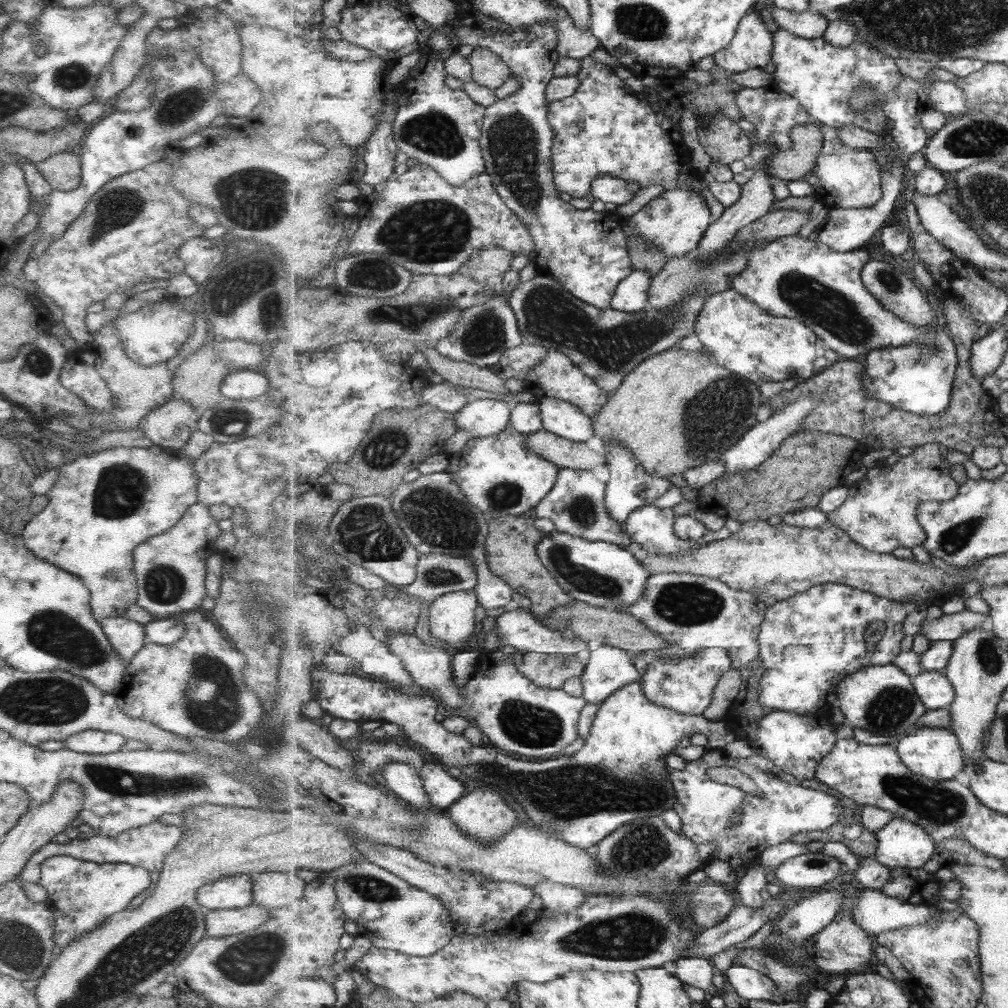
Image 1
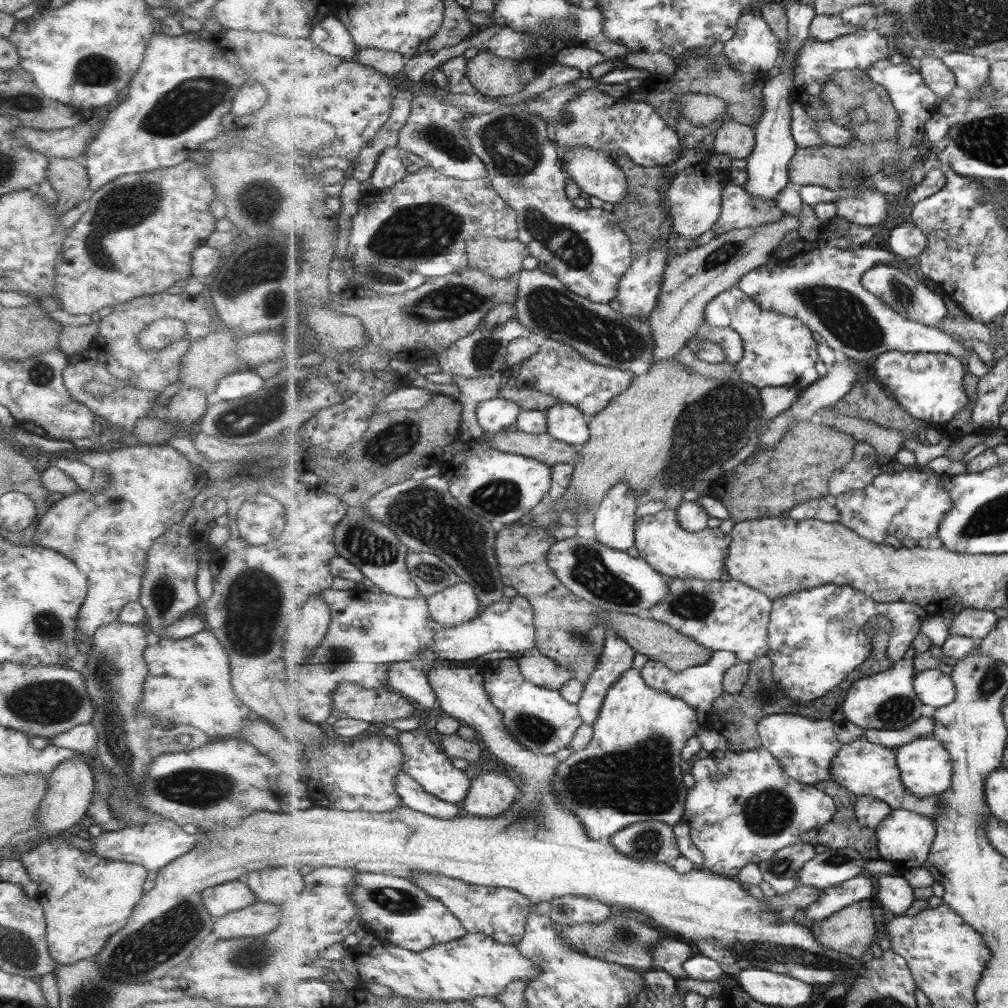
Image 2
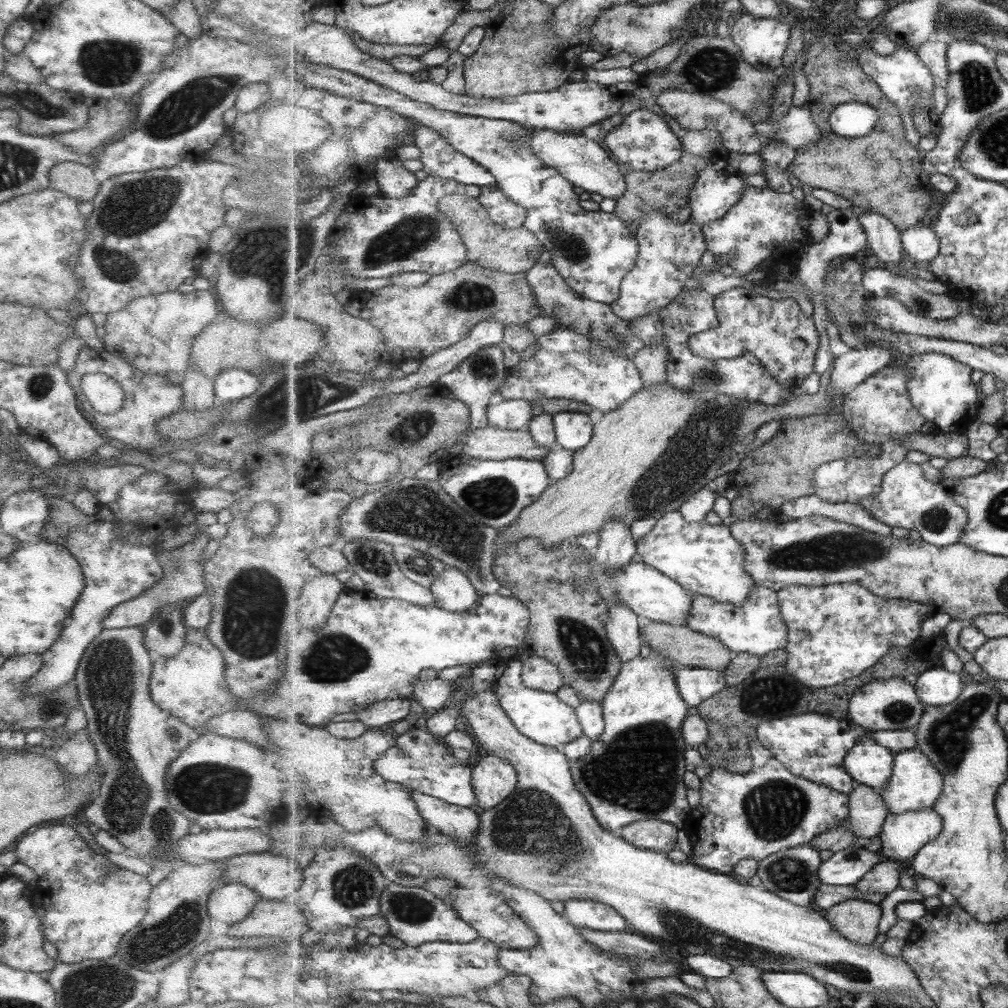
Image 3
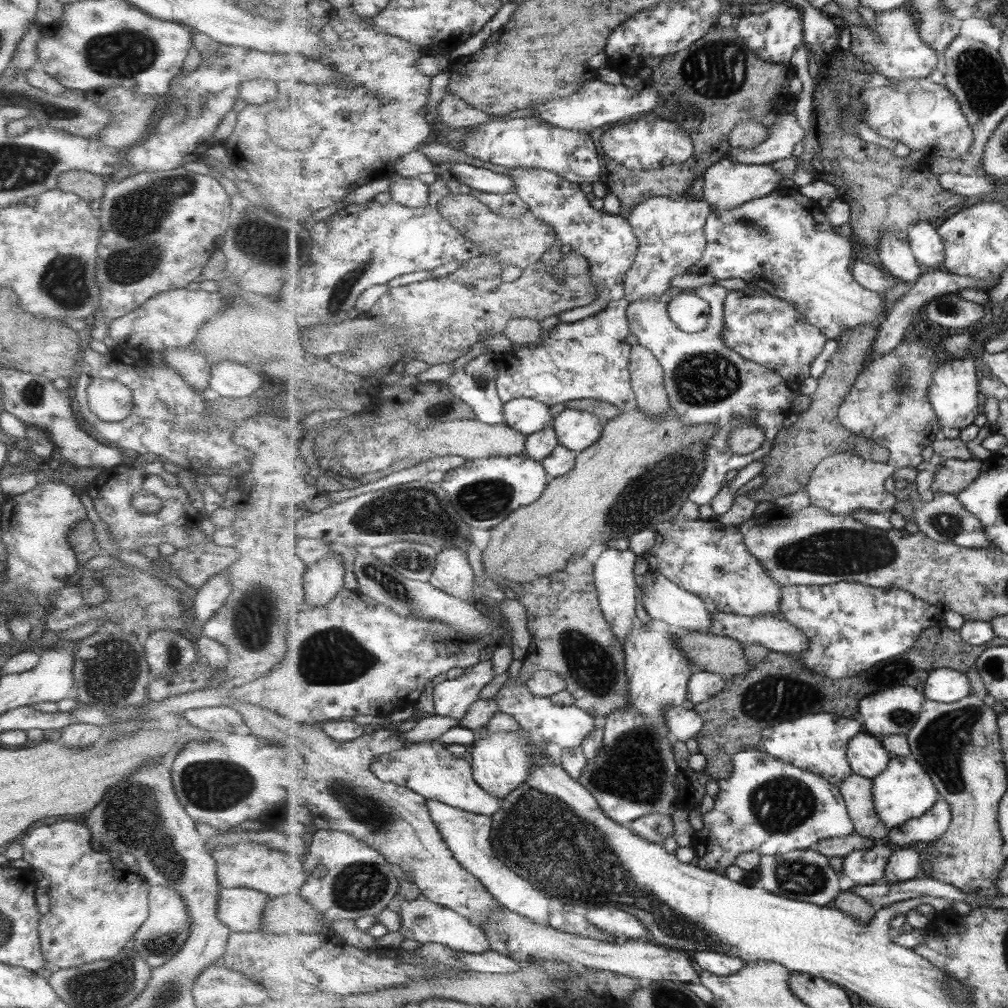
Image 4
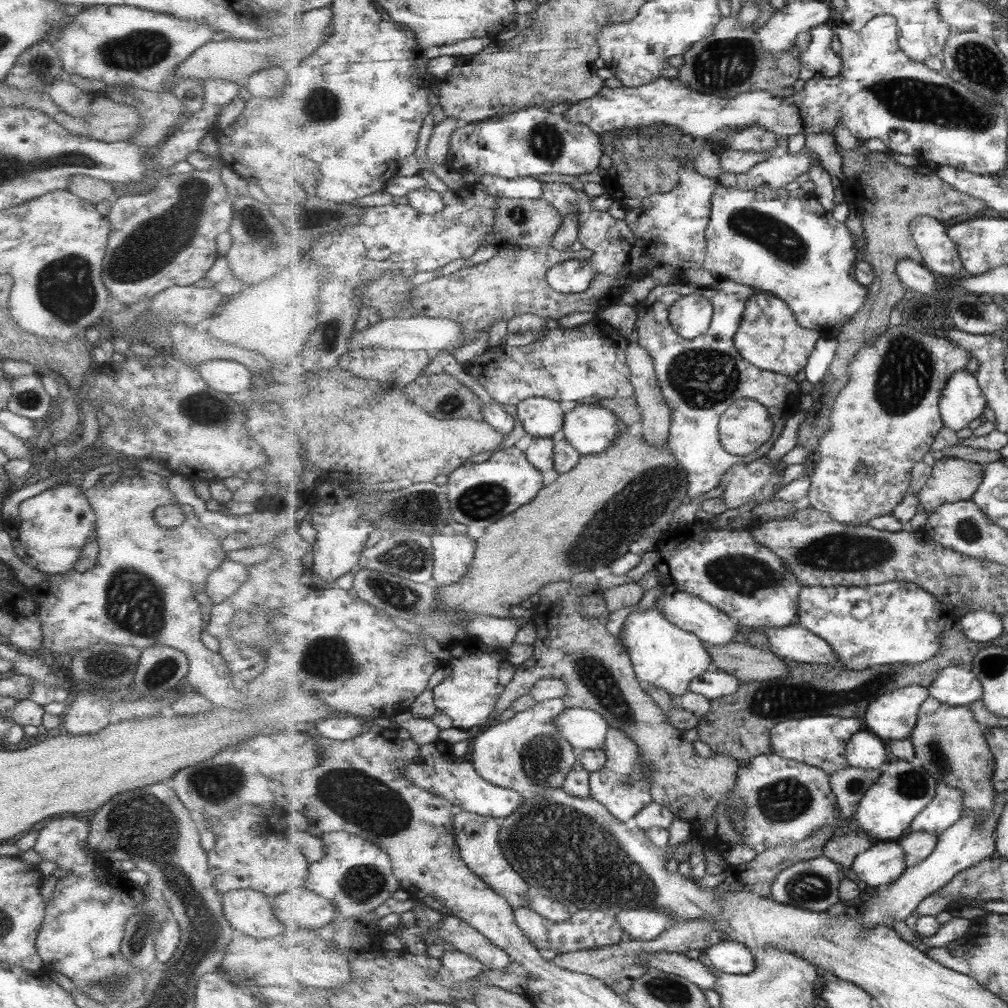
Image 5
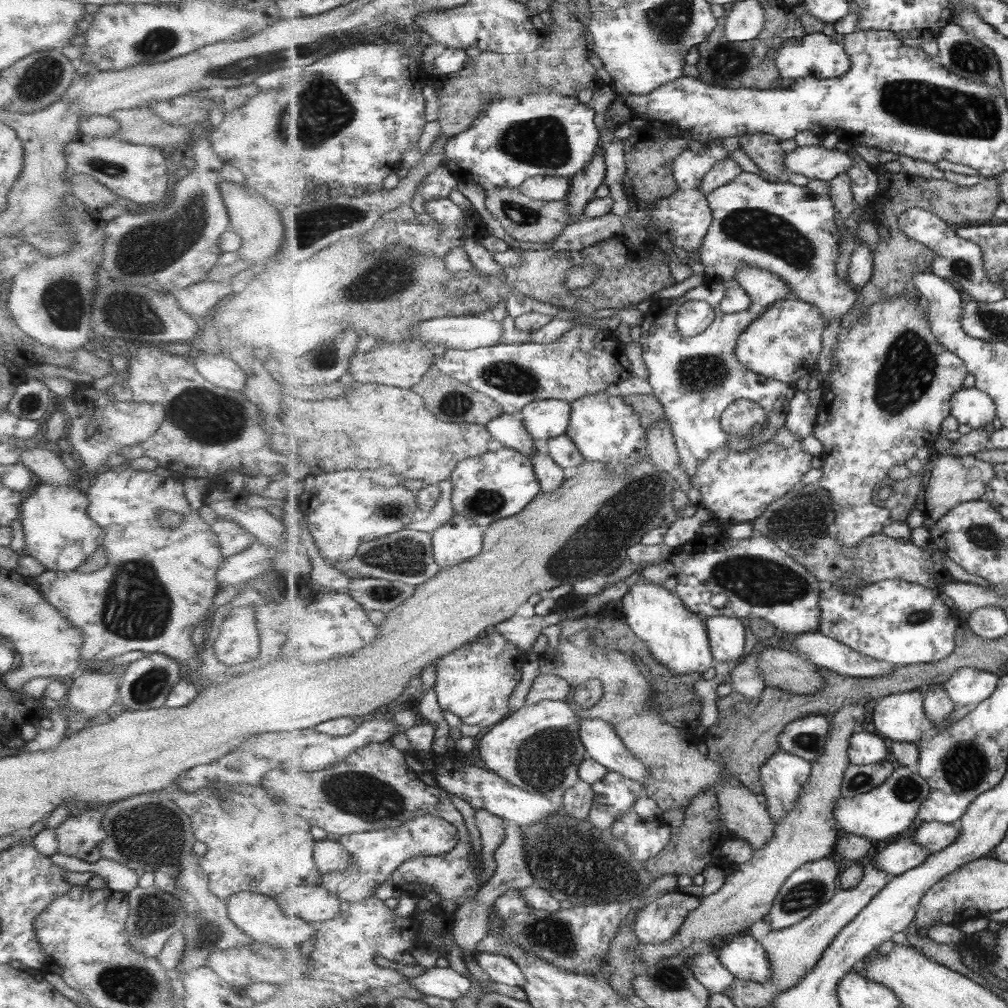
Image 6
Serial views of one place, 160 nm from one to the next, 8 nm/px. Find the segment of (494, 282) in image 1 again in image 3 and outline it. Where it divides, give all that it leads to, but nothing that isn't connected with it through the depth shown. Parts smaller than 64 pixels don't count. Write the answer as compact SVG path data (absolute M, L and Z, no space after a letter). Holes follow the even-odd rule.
M451 194L440 200L440 209L451 219L461 241L467 248L467 261L489 270L506 273L526 273L531 270L545 252L539 239L524 226L516 229L503 228L495 224L484 206L471 195Z

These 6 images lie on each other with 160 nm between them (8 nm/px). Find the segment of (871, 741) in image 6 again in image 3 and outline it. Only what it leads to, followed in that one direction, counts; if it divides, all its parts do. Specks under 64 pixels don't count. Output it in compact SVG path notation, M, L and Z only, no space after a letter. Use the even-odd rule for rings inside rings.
M870 734L857 741L844 758L847 772L860 784L882 793L892 779L896 753L877 743Z

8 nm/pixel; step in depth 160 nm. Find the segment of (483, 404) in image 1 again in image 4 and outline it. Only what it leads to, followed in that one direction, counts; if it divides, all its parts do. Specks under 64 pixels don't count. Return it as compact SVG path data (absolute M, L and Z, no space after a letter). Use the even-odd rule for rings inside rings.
M513 399L504 404L504 424L530 435L552 426L551 406L535 399Z

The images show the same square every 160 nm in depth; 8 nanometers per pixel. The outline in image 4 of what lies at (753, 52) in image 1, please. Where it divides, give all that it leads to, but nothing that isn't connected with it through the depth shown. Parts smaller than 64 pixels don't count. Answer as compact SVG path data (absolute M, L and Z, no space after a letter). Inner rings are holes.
M788 2L777 3L763 13L743 14L735 22L737 32L745 39L749 48L759 56L773 63L788 64L792 56L804 44L804 13L797 5Z

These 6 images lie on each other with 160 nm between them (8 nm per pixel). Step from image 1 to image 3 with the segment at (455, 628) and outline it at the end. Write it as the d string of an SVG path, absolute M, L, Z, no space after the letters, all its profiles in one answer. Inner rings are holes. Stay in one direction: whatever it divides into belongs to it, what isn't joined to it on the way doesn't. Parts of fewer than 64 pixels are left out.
M448 565L445 572L433 582L431 590L437 597L437 607L448 612L473 611L483 596L464 572Z

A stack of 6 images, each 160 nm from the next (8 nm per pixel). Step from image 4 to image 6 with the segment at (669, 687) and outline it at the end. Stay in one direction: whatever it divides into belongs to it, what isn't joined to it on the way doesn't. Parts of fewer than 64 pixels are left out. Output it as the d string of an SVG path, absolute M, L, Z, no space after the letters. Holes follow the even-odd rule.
M644 572L641 574L640 579L628 590L622 598L623 607L621 611L622 617L633 629L633 632L648 644L649 651L657 657L657 661L661 665L665 665L667 669L673 671L675 675L687 675L689 673L704 673L715 662L715 657L712 654L712 648L709 641L709 628L705 625L705 617L701 614L693 613L685 602L677 597L676 592L665 590L661 586L661 582L653 584L649 579L643 577ZM609 771L603 780L596 782L592 787L594 788L595 798L590 819L599 830L605 830L615 824L618 818L631 811L637 800L647 793L646 787L638 780L615 771Z

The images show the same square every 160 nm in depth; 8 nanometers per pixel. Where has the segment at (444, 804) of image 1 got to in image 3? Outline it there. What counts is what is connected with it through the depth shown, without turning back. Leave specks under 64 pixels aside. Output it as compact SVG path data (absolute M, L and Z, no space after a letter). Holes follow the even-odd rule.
M423 725L399 735L397 744L376 760L376 769L387 780L408 785L413 791L424 792L449 804L478 809L476 792L472 786L472 769L466 761L455 758L449 746L437 742Z

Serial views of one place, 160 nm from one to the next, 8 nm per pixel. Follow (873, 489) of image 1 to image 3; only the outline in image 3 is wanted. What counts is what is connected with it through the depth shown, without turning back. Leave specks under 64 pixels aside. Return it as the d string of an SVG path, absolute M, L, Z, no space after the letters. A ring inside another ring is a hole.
M903 461L884 476L884 489L871 499L861 499L860 504L879 522L893 528L906 528L920 533L922 540L937 546L951 546L960 542L969 515L965 508L957 504L956 497L941 482L935 483L925 478L921 464Z

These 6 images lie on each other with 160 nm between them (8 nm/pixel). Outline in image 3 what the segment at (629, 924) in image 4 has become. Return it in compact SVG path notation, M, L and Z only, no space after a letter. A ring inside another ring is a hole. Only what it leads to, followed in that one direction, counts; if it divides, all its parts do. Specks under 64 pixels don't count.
M592 900L565 901L563 915L573 926L601 929L605 932L635 932L616 908Z

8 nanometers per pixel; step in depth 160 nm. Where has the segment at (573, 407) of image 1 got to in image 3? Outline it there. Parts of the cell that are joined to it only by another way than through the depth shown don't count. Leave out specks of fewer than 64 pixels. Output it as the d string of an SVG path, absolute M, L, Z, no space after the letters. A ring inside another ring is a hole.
M560 412L554 415L557 446L580 451L594 435L596 417L582 412Z

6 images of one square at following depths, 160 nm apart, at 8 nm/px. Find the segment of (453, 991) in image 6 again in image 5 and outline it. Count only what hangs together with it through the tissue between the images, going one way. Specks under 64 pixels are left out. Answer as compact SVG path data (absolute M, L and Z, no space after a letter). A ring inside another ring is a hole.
M445 951L442 956L443 968L436 979L444 985L452 987L457 983L467 982L474 976L488 971L490 966L481 960L459 951Z

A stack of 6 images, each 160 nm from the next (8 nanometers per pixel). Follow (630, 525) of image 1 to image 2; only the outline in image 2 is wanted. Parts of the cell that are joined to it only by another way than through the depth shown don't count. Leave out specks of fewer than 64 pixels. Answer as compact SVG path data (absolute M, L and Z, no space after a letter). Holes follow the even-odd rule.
M663 509L653 515L636 520L636 543L638 556L646 560L655 570L667 577L694 578L710 581L728 581L730 574L725 570L725 559L732 536L721 528L707 527L701 532L689 532L678 520L675 510Z

